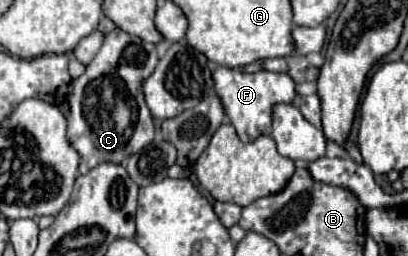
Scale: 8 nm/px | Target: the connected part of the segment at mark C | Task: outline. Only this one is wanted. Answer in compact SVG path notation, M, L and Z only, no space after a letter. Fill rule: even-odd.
M113 29L109 35L105 35L103 47L87 65L85 73L73 81L73 93L69 97L71 113L67 119L67 139L81 157L81 175L105 161L123 163L127 157L139 153L153 141L155 125L141 89L155 65L155 45L145 43L121 29Z

